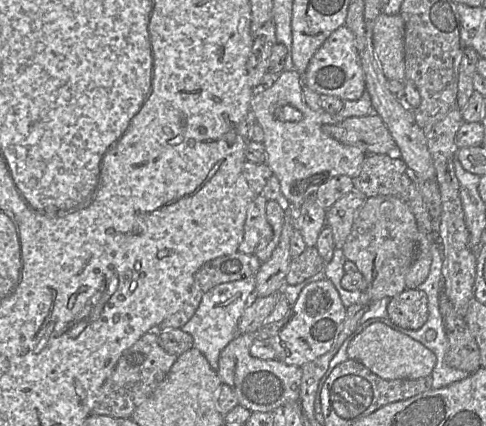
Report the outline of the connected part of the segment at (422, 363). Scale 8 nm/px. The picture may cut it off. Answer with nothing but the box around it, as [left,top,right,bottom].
[347,322,436,380]

